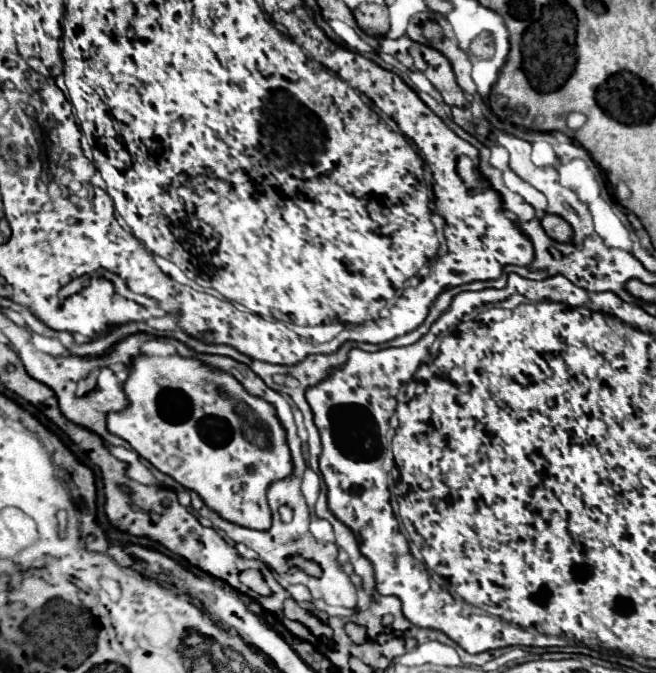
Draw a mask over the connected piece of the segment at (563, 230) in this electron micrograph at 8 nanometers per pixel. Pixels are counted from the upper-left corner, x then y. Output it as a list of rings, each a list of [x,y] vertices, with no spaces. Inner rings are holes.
[[[545,214],[539,222],[541,222],[541,226],[543,226],[543,230],[547,232],[549,238],[553,238],[557,242],[571,242],[573,230],[563,218],[559,218],[555,214]]]

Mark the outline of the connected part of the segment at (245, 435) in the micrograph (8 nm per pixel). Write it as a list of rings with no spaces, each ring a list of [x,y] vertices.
[[[139,354],[131,360],[129,370],[123,384],[129,404],[119,412],[107,414],[107,430],[123,438],[131,450],[149,460],[157,470],[171,476],[187,490],[197,492],[205,506],[227,522],[251,530],[269,530],[271,510],[265,496],[267,488],[271,482],[287,478],[293,472],[285,428],[279,422],[273,404],[249,394],[233,374],[215,370],[197,358],[183,358],[179,354]]]

